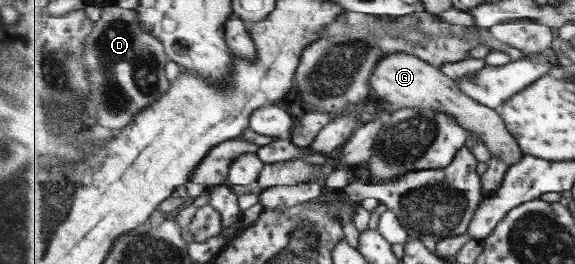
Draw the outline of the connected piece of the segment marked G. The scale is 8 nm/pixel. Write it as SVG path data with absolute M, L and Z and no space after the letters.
M390 53L375 66L375 74L370 81L371 89L380 102L397 109L428 108L435 113L452 114L464 128L468 129L468 133L476 132L481 135L481 139L486 143L493 157L506 161L510 167L522 160L524 153L500 115L499 109L492 109L476 101L475 98L468 97L459 89L456 81L415 54Z

